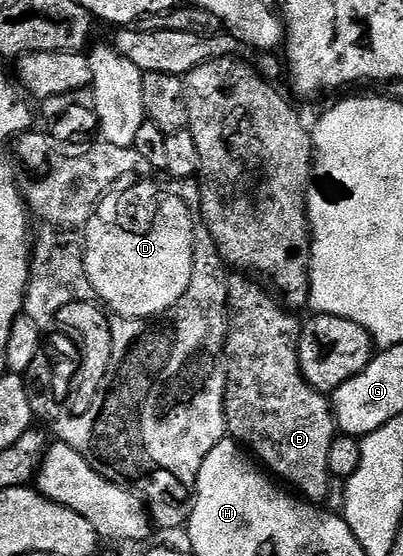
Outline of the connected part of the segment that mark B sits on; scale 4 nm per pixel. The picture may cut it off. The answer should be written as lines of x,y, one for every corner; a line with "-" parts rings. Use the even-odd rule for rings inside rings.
236,276
229,281
228,339
224,345
228,383
224,397
224,415
228,421
228,434
265,471
271,472
281,483
289,482
284,484
309,503
320,504
328,494
331,445
337,438
338,429
331,401
325,395
319,394
300,371
302,322
296,318
299,317
281,306
259,281
249,280
244,276

